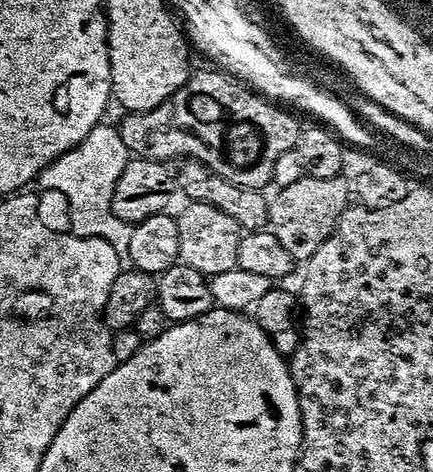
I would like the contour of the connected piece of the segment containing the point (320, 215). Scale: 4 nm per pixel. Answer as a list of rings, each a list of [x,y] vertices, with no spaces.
[[[306,176],[295,180],[295,184],[280,187],[276,191],[277,195],[272,195],[268,199],[269,222],[267,228],[275,236],[275,240],[279,240],[279,244],[283,244],[283,248],[287,248],[287,252],[291,252],[294,260],[304,260],[313,255],[318,250],[319,244],[323,244],[323,240],[327,240],[327,236],[331,236],[335,224],[341,219],[341,214],[350,205],[351,186],[348,181],[345,183],[343,179],[344,177],[341,176],[327,179]]]

